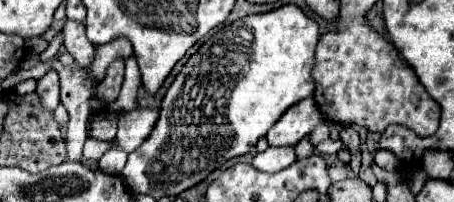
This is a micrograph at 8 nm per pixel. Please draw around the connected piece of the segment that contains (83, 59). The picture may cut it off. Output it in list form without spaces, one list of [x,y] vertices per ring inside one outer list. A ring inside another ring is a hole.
[[[67,20],[63,26],[63,46],[81,66],[89,66],[95,58],[95,46],[85,38],[85,24]]]

